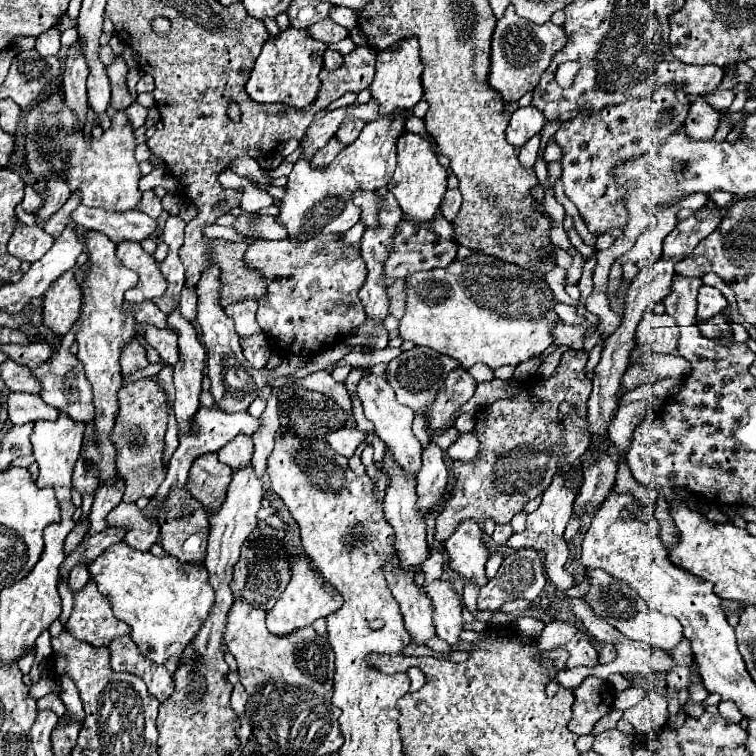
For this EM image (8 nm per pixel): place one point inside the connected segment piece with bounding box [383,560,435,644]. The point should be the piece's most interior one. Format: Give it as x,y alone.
417,611

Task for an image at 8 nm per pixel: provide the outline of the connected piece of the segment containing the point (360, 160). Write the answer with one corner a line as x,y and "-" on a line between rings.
393,114
391,118
377,118
361,130
359,138
349,144
333,162
323,170
311,168
309,160
299,158
289,174
287,192
281,200
279,222
287,226
293,240
309,240
315,234
339,234
359,222
361,210
351,206
351,194
357,188
377,190
387,186
397,164
397,138
405,132
405,122
411,114

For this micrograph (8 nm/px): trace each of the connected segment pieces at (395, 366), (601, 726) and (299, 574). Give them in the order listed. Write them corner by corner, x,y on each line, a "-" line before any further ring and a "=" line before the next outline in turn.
413,346
407,352
401,352
397,358
393,358
387,364
387,382
391,384
391,388
395,390
397,402
409,406
413,412
421,414
425,420
429,414
429,402
433,402
433,398
437,396
437,390
441,388
441,382
447,378
447,374
451,370
455,370
459,366
459,362
453,362
449,356
437,354
435,350
429,350
425,346
=
611,710
605,718
601,718
597,724
595,724
595,728
593,728
593,736
597,736
597,734
601,734
601,732
605,732
605,730
611,730
611,728
615,728
615,724
619,722
623,718
623,712
621,710
=
297,558
291,564
291,582
289,582
289,586
285,588
285,592
281,594
281,598
277,600
273,610
267,614
267,630
275,636
291,634
291,630
311,626
317,618
335,612
341,602
343,602
341,594
337,590
325,586
323,580
317,576
317,572
313,572
313,568
309,564
309,558

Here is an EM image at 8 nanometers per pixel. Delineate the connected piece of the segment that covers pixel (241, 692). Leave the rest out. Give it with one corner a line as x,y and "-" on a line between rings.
235,684
233,694
231,694
231,708
233,708
237,714
243,714
243,712
245,712
245,704
247,704
245,688
243,688
241,684

